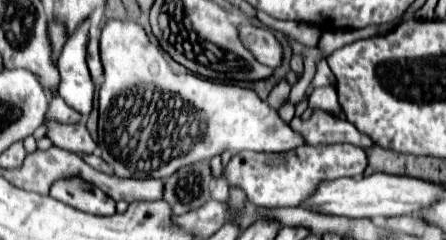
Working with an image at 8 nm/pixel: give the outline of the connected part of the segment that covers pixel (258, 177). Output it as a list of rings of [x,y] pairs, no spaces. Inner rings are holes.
[[[302,145],[286,153],[254,153],[240,151],[226,165],[226,177],[230,185],[238,185],[246,191],[246,197],[256,207],[294,207],[302,205],[322,181],[340,177],[356,177],[366,169],[366,153],[356,145]]]

